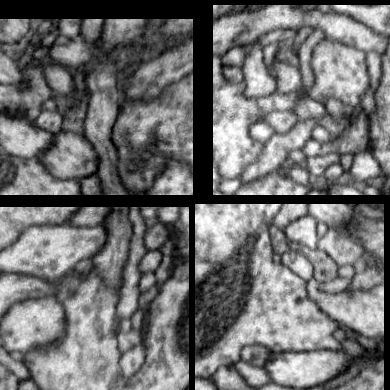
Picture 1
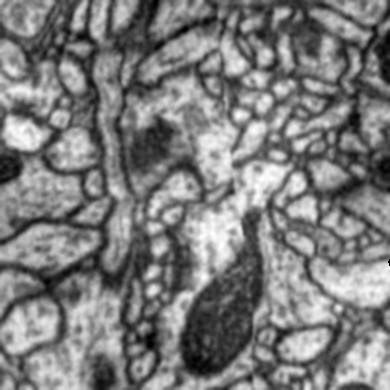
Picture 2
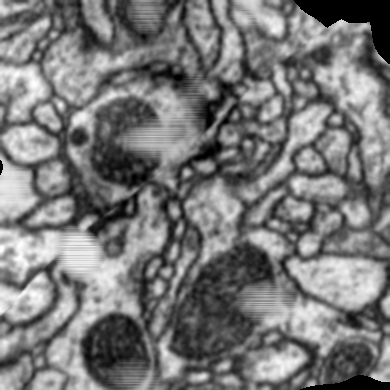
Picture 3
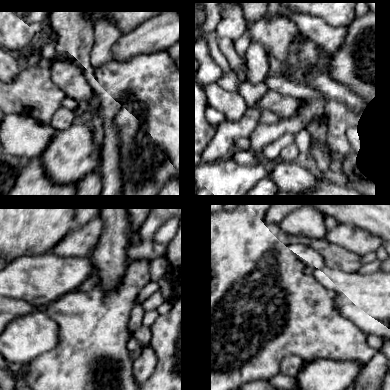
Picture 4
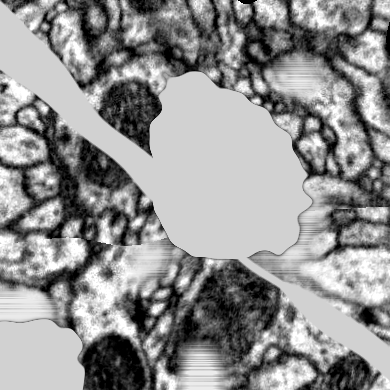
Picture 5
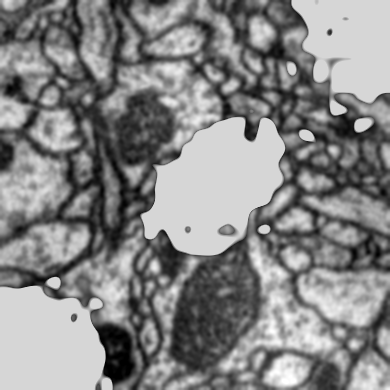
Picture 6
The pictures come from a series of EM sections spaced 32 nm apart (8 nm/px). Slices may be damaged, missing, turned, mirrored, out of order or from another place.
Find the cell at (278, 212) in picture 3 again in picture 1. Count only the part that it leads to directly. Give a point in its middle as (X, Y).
(304, 232)

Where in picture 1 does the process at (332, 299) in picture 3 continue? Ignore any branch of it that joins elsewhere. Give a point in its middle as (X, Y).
(378, 314)

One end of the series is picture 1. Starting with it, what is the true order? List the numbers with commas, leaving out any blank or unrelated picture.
1, 2, 4, 6, 5, 3

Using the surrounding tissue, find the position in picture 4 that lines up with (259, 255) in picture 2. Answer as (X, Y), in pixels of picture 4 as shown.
(282, 287)

